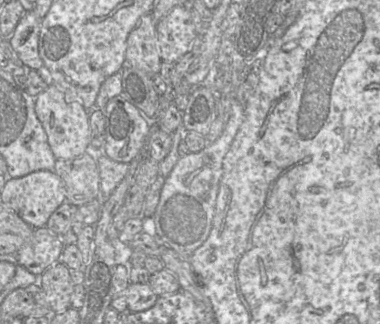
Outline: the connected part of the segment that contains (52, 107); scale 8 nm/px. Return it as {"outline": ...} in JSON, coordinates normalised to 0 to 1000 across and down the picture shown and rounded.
{"outline":[[[134,259],[92,299],[92,346],[118,398],[126,441],[150,494],[195,491],[237,469],[237,343],[205,309]]]}

